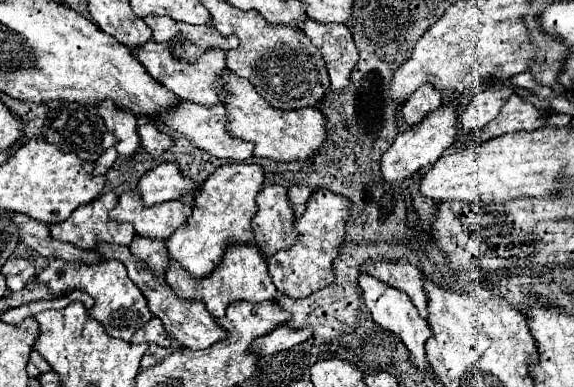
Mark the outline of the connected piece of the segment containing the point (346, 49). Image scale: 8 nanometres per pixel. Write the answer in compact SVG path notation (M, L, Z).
M313 19L303 25L305 35L321 51L329 77L331 91L351 87L351 71L357 65L357 47L345 25L323 25Z

